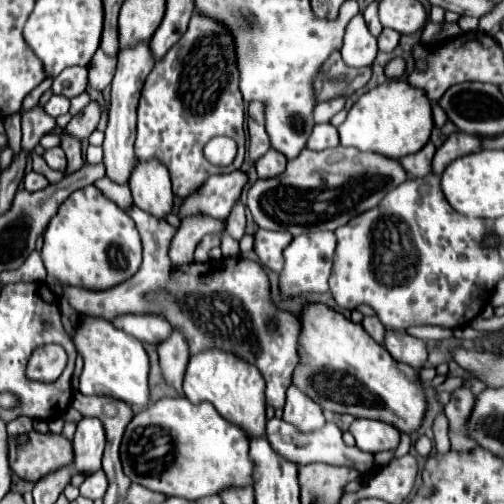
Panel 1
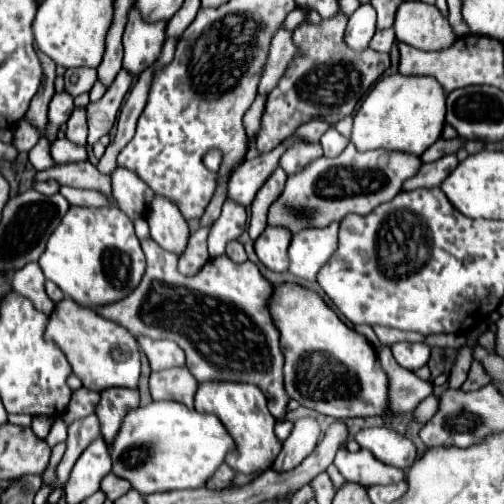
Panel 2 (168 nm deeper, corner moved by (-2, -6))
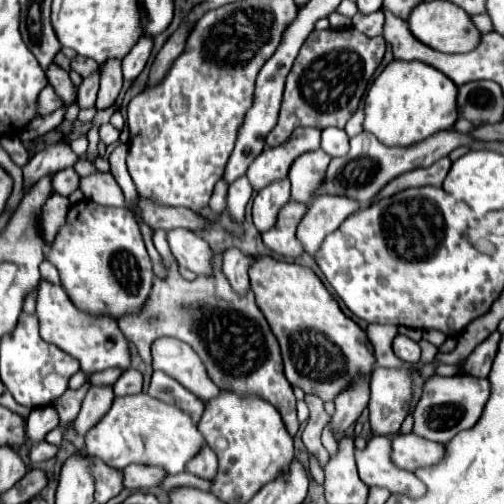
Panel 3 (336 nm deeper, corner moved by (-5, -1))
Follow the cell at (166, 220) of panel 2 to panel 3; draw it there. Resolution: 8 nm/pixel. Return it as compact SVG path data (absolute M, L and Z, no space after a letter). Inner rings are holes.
M173 228L167 230L167 242L179 266L193 270L195 274L209 274L211 272L211 254L213 250L209 244L197 236L193 230L187 228Z

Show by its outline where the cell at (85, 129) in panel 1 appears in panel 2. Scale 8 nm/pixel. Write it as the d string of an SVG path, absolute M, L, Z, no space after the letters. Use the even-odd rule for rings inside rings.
M122 69L104 93L104 97L98 103L88 105L88 145L94 145L102 135L110 133L124 95L132 87L132 81L132 75Z

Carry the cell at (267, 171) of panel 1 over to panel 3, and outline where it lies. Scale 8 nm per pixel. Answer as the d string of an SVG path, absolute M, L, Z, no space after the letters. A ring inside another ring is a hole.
M281 178L279 182L271 182L265 186L253 200L253 222L259 232L269 230L275 224L277 212L289 202L291 186L289 178Z

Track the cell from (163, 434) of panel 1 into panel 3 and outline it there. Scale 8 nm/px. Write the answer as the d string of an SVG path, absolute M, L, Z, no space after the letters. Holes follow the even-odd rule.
M133 394L117 398L111 410L105 414L99 426L93 426L85 434L87 452L107 466L123 470L129 464L159 466L167 474L181 474L187 470L187 462L205 448L205 438L197 430L191 416L175 404L151 398L149 394Z

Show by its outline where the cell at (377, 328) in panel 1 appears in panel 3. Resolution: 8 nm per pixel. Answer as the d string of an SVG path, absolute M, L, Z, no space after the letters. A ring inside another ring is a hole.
M375 368L371 374L369 420L373 434L397 434L413 400L413 378L407 368Z

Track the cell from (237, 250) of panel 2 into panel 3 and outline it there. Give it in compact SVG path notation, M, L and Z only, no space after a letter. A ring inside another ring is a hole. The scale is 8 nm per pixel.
M227 248L223 254L223 272L237 292L245 292L249 286L249 268L253 258L239 248Z

